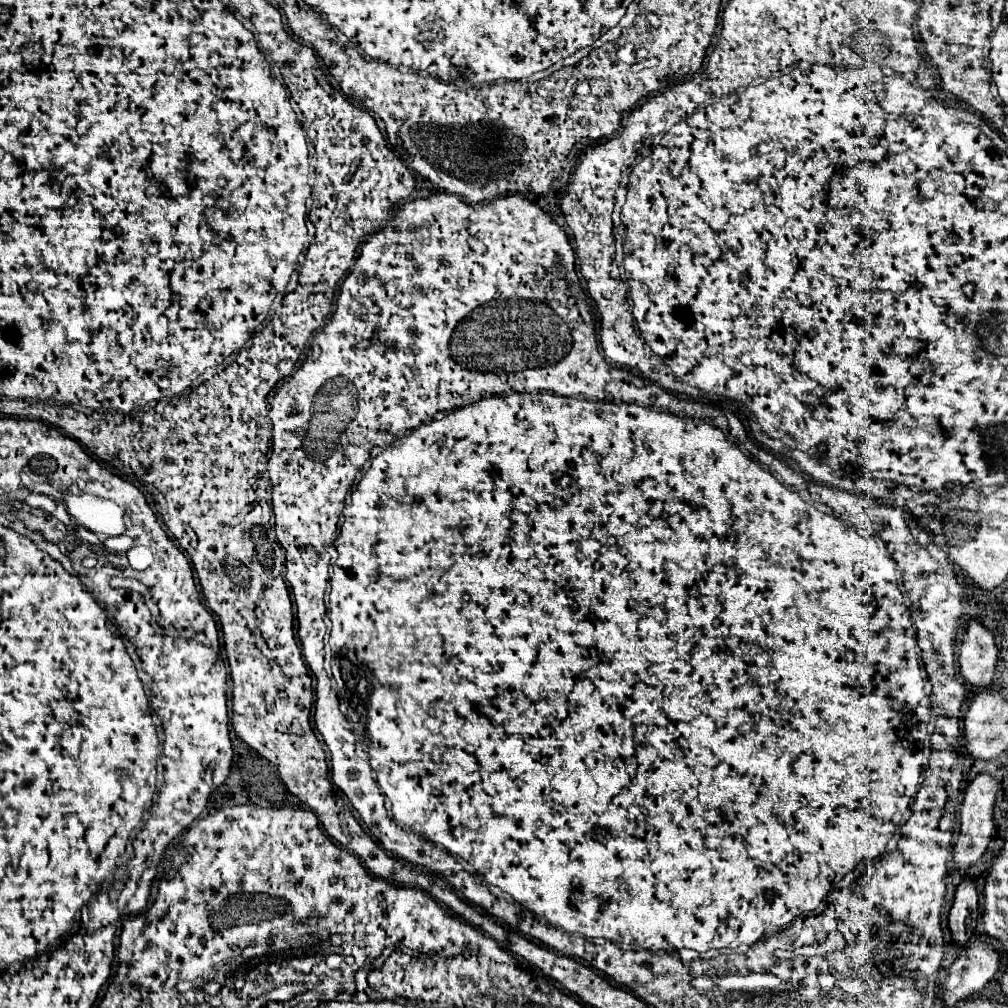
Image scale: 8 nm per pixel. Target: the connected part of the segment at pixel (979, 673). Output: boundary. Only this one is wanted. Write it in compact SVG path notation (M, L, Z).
M978 622L968 624L968 632L960 648L960 674L976 690L988 688L994 678L994 666L998 662L998 648L990 630Z

